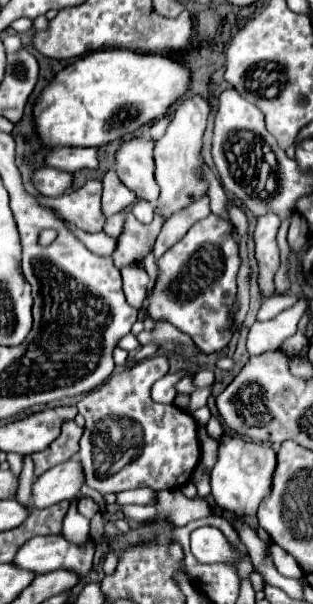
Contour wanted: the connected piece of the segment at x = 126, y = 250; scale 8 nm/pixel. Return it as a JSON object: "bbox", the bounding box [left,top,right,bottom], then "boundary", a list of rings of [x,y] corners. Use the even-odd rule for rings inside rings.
{"bbox":[112,211,164,269],"boundary":[[[156,211],[154,221],[150,225],[138,223],[138,219],[130,213],[126,219],[126,229],[118,237],[116,251],[112,253],[114,265],[118,265],[118,269],[124,269],[128,265],[144,265],[144,259],[152,251],[154,241],[164,223],[164,217]]]}

